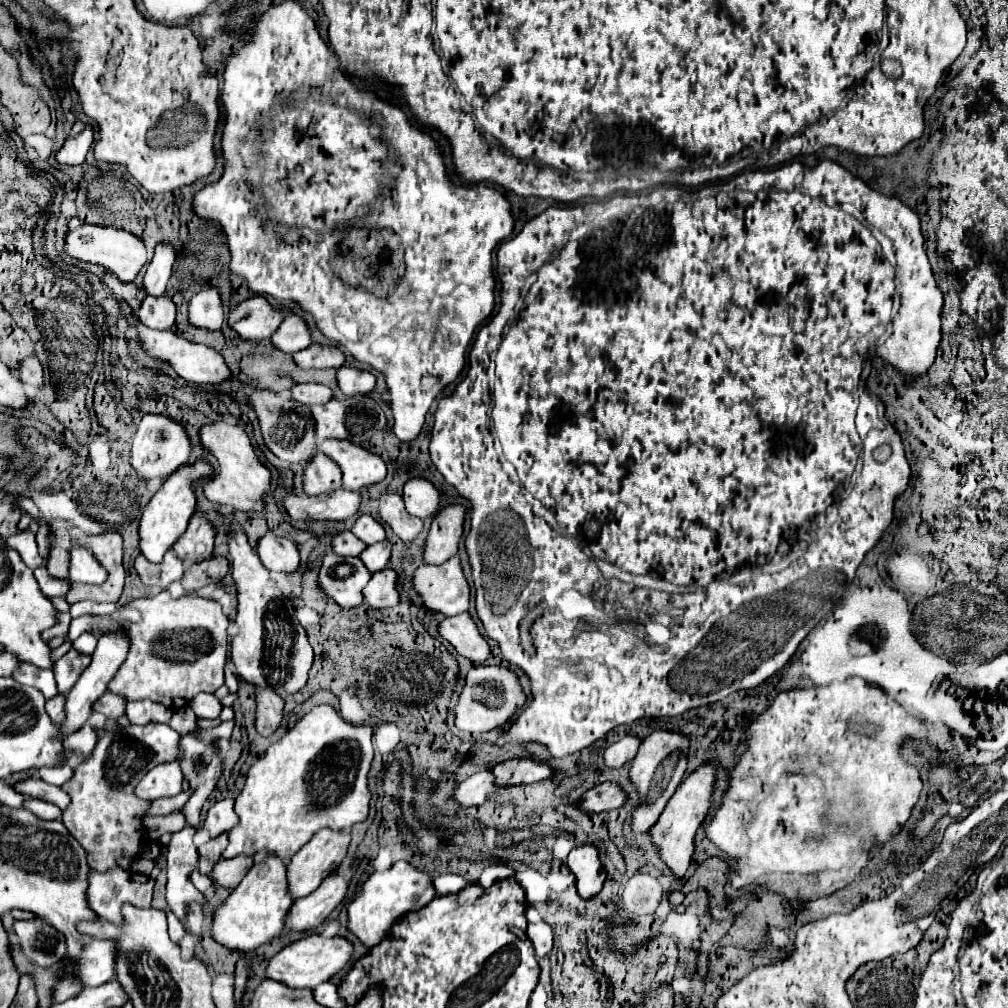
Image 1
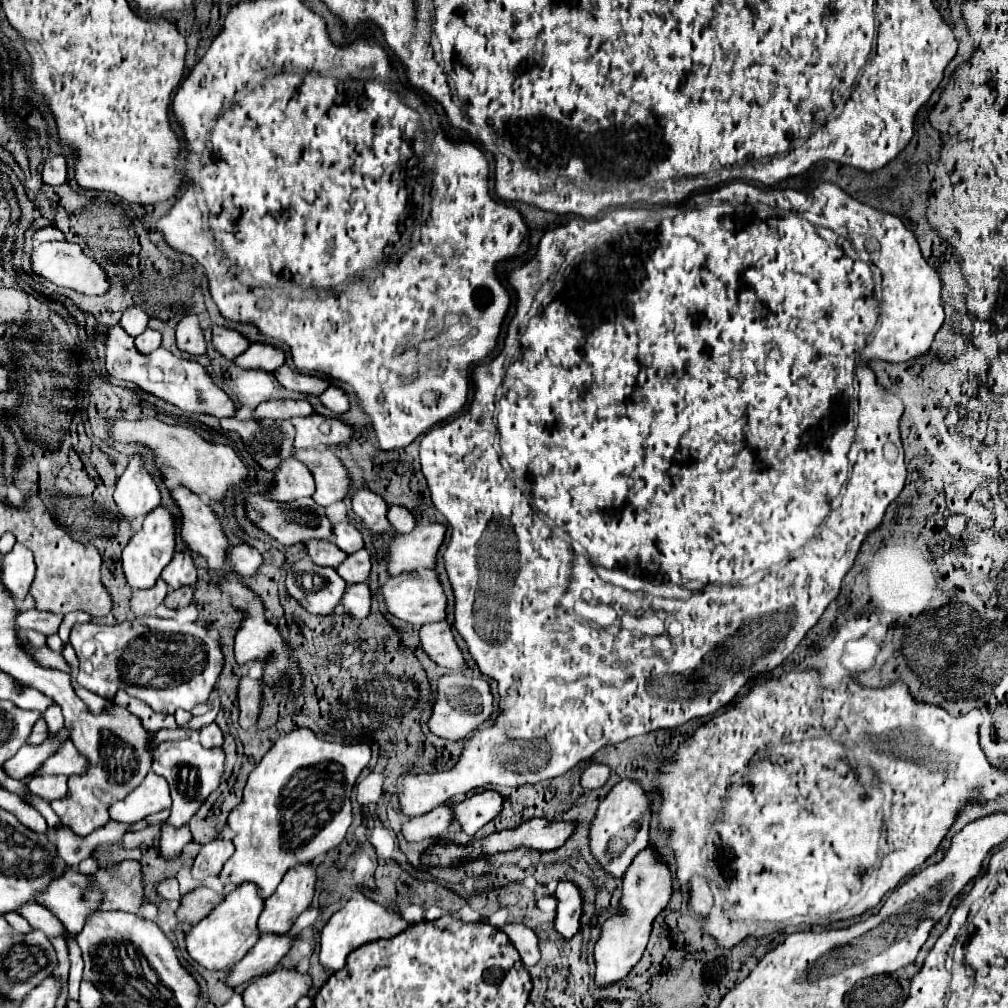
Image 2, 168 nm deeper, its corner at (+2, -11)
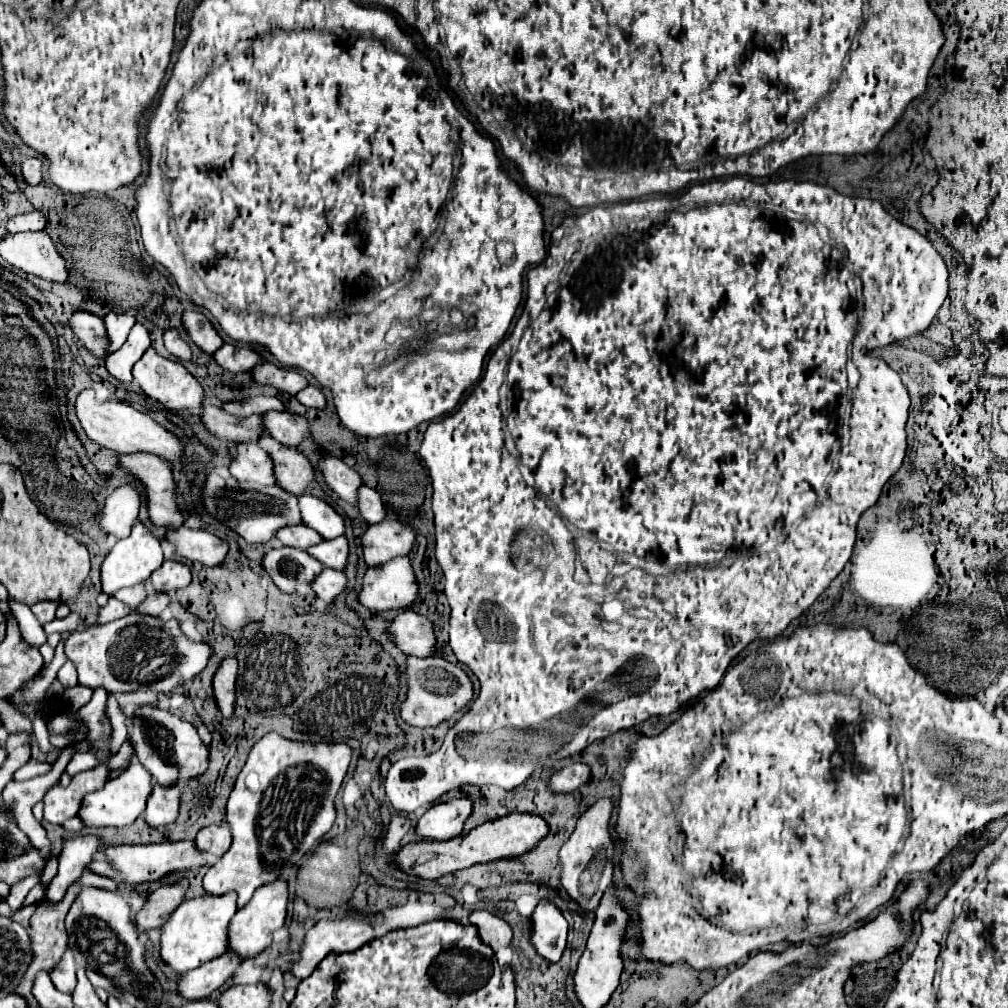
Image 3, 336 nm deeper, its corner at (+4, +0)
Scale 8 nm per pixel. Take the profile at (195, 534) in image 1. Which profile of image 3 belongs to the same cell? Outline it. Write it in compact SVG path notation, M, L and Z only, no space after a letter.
M165 561L159 569L153 571L151 581L155 591L173 593L191 583L191 569L181 561Z

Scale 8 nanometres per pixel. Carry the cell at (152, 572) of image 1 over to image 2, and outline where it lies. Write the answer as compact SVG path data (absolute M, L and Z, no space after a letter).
M159 578L153 588L147 590L133 590L131 596L131 614L133 616L147 616L147 612L155 610L163 598L167 596L167 584Z

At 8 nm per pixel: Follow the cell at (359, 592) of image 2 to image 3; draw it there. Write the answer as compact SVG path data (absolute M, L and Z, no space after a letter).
M323 569L323 573L313 581L313 589L317 593L317 605L319 599L329 603L335 603L335 599L345 591L347 587L347 575L343 571L335 571L335 569Z

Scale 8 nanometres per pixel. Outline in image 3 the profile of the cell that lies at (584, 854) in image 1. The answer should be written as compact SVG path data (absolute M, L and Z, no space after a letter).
M543 899L531 915L533 945L547 961L559 961L567 945L567 919L549 899Z

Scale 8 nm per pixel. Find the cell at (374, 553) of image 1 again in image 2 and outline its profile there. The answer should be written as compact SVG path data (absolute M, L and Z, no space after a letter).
M365 548L349 554L345 558L343 564L337 566L337 574L347 582L347 584L357 584L357 582L365 582L371 570L371 560L369 560L369 552Z

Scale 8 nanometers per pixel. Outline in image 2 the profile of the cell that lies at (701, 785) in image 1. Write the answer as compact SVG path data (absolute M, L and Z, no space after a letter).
M651 848L641 850L623 876L619 914L609 916L601 924L601 936L595 942L595 984L599 988L621 982L629 976L631 968L641 960L645 946L649 942L649 932L655 916L667 906L673 892L673 880L665 864L659 864L657 854Z

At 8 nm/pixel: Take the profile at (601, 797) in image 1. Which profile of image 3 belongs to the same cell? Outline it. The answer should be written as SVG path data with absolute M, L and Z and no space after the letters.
M511 813L505 817L499 817L495 821L487 821L475 829L471 829L465 835L447 839L447 841L429 841L429 839L419 839L403 845L397 851L397 863L401 869L425 877L425 879L437 879L447 873L455 873L459 869L471 867L475 863L487 863L493 859L501 857L517 857L523 853L529 853L535 849L545 837L549 835L549 823L535 813Z

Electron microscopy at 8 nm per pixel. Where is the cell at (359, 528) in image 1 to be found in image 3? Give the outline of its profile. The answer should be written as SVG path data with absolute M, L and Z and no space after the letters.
M307 493L299 497L299 509L303 523L315 529L323 539L335 539L345 535L345 519L323 499Z

